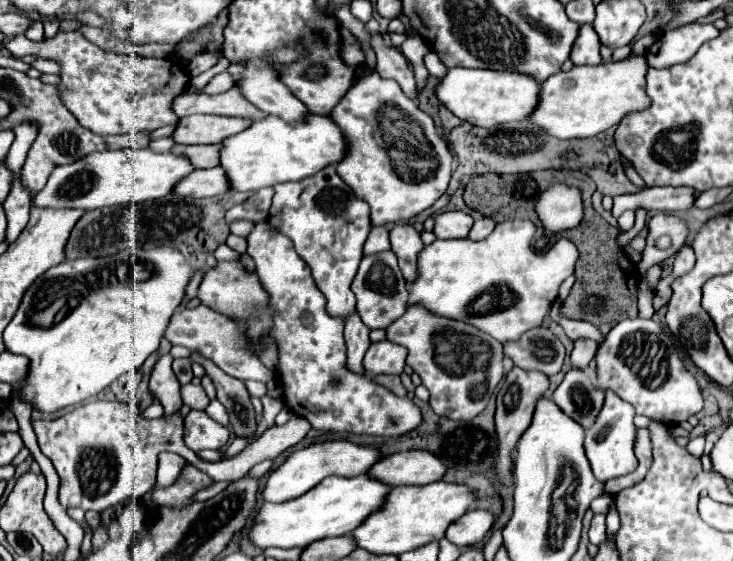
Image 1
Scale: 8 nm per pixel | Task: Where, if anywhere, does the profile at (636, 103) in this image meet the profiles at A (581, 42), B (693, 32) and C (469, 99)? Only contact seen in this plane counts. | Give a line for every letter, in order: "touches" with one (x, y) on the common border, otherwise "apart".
A: touches (588, 64)
B: touches (647, 61)
C: touches (538, 101)

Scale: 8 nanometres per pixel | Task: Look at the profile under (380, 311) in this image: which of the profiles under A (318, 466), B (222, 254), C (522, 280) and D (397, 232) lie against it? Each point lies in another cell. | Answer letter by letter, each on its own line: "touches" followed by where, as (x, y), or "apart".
A: apart
B: apart
C: touches (408, 295)
D: touches (399, 267)

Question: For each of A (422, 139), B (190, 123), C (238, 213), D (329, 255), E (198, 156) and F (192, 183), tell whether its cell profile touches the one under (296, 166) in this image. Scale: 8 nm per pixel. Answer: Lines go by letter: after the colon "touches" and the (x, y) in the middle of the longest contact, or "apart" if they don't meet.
A: touches (342, 134)
B: touches (237, 133)
C: touches (261, 188)
D: touches (304, 177)
E: touches (220, 153)
F: touches (227, 175)

